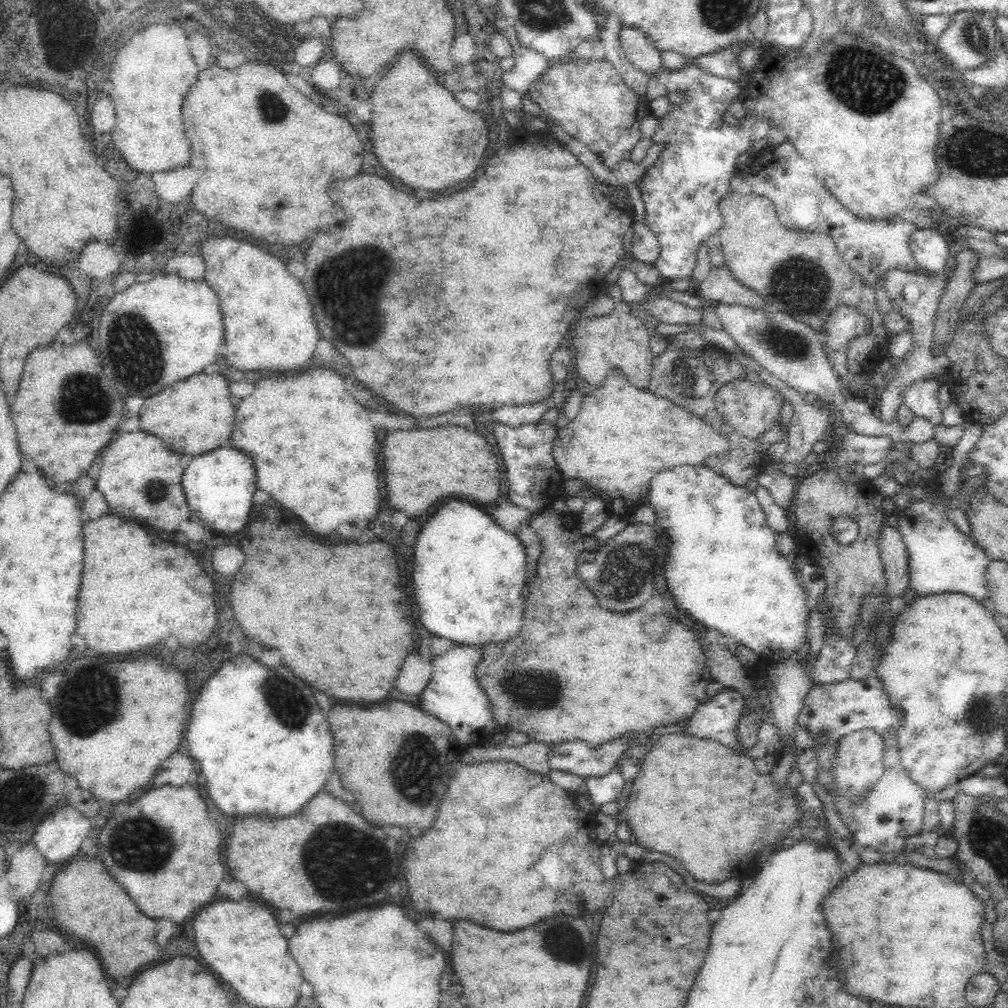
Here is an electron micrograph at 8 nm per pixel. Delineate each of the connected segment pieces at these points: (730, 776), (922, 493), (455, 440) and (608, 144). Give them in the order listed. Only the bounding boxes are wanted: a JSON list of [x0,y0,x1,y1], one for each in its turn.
[[623,734,801,884],[898,480,990,602],[382,426,500,518],[528,59,652,175]]

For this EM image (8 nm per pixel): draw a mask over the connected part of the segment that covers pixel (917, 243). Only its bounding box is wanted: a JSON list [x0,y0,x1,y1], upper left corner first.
[909,228,948,273]

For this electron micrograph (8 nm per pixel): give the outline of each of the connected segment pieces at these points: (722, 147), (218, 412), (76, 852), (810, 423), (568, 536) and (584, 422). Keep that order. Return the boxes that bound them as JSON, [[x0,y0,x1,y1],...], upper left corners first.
[[639,63,752,280],[140,370,235,454],[33,804,90,865],[756,368,830,465],[476,507,713,748],[551,370,729,516]]

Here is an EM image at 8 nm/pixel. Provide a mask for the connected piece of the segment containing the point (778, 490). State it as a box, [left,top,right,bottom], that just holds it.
[756,470,797,513]

